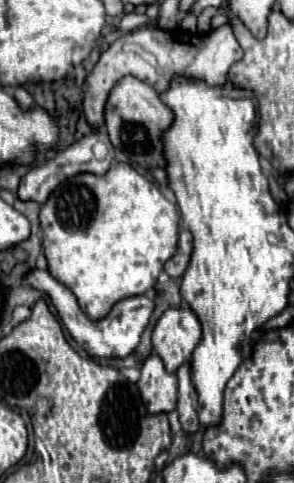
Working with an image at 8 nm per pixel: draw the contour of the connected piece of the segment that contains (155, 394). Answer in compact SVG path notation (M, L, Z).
M151 353L143 361L141 377L137 381L137 387L139 387L141 399L143 399L149 413L169 413L169 411L175 409L175 405L177 405L177 375L165 371L163 361L161 361L161 357L157 353Z

